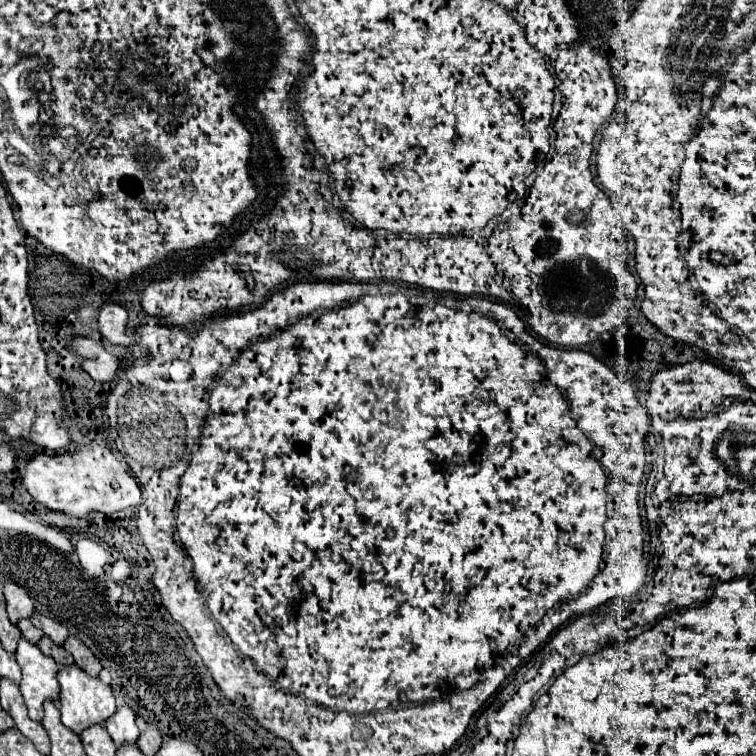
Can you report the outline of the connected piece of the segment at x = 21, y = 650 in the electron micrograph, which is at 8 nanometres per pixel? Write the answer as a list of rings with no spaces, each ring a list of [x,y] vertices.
[[[19,639],[15,659],[23,671],[23,679],[19,683],[23,701],[29,709],[29,717],[35,721],[43,719],[43,701],[55,701],[59,697],[59,683],[55,681],[55,673],[59,671],[57,663],[51,661],[49,655],[43,655],[41,649],[27,639]]]

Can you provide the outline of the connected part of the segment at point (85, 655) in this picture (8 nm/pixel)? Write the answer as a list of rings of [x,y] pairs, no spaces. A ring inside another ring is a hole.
[[[69,635],[69,637],[65,639],[63,647],[73,655],[75,663],[81,665],[89,675],[99,675],[99,671],[101,671],[101,663],[97,661],[97,657],[89,651],[89,647],[87,647],[81,639],[77,639],[75,635]]]

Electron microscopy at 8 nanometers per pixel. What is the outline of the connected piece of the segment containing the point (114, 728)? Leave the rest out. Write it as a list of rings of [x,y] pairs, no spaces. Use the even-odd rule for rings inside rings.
[[[127,705],[117,707],[117,711],[105,721],[105,729],[113,737],[115,745],[123,745],[125,741],[133,743],[139,737],[139,727],[135,723],[135,713]]]

